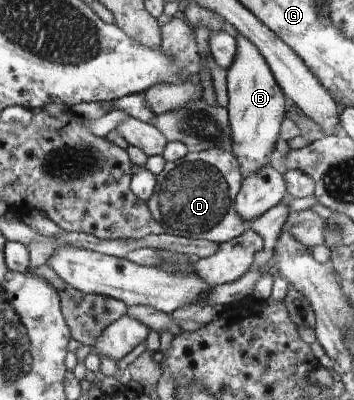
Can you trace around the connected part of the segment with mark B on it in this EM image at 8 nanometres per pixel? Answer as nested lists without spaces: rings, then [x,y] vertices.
[[[240,33],[236,36],[236,42],[238,52],[227,74],[227,110],[234,141],[233,154],[239,160],[240,170],[246,179],[270,164],[271,154],[279,140],[288,100],[259,48]]]

